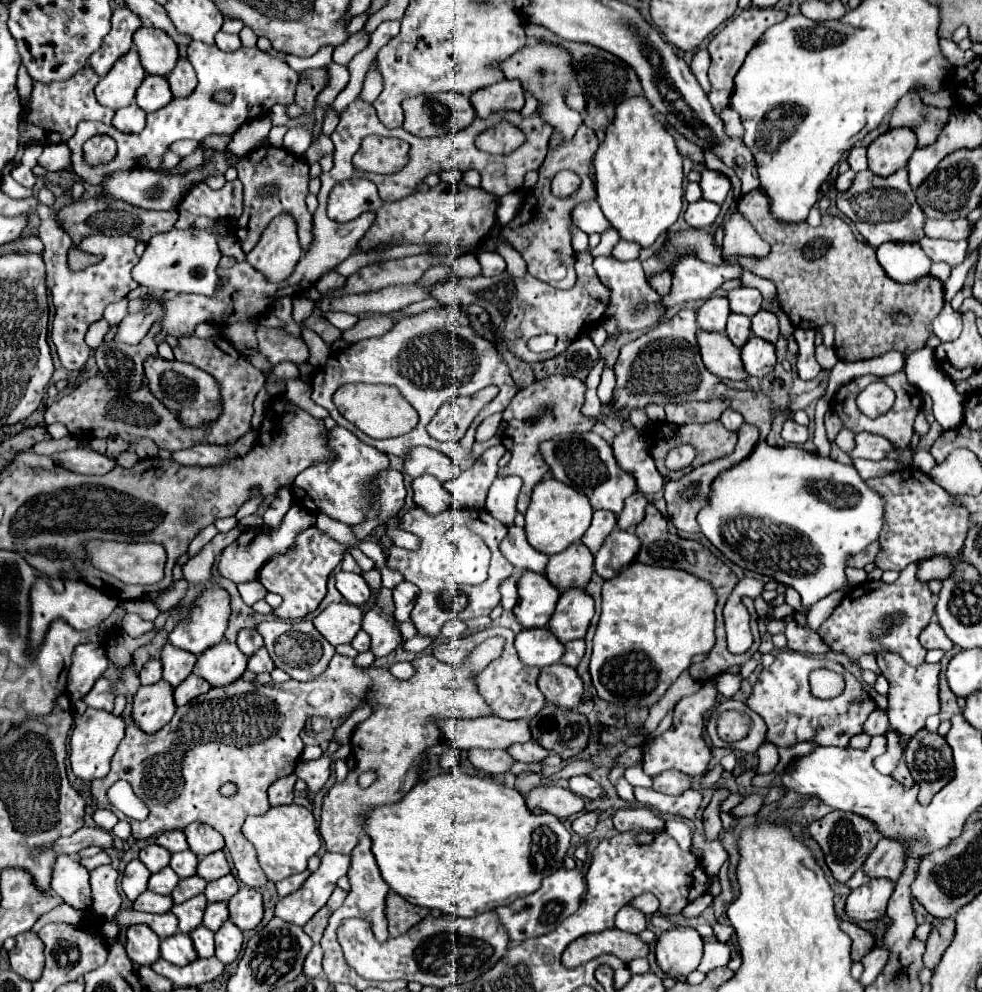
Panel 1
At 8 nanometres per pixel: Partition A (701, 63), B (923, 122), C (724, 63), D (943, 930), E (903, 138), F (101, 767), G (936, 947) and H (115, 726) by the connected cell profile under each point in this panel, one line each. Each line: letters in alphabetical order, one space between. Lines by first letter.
A
B
C
D G
E
F H

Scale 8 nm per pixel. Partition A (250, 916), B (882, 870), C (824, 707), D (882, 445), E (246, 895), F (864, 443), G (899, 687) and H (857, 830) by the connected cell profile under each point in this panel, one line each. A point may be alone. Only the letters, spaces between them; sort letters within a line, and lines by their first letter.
A E
B
C
D F
G
H

